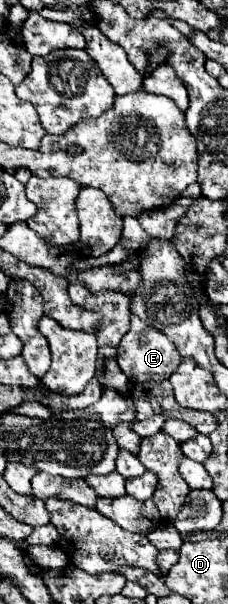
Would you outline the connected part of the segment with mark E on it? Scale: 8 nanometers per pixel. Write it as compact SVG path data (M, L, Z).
M133 317L131 329L123 335L123 339L117 347L117 363L131 383L141 383L141 381L151 381L151 379L153 381L169 379L171 373L181 363L181 359L183 357L177 353L175 345L169 341L169 337L165 333L161 333L155 327L143 323L137 317Z

